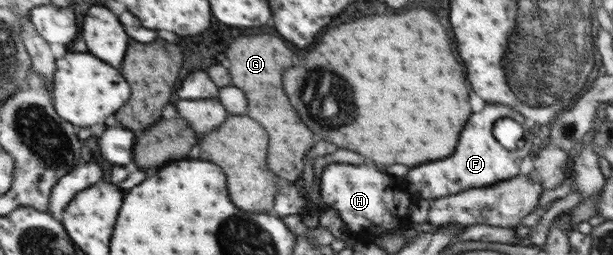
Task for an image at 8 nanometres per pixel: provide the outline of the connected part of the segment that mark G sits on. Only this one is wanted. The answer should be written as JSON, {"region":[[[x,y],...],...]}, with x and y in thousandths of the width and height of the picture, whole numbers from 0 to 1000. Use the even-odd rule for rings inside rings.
{"region":[[[431,133],[431,141],[395,141],[388,149],[375,196],[375,282],[382,329],[395,353],[401,345],[401,376],[408,392],[405,451],[439,518],[439,659],[447,686],[471,710],[483,710],[498,686],[498,620],[515,565],[515,525],[493,478],[480,416],[473,408],[463,353],[463,275],[480,259],[480,204],[467,157]]]}

